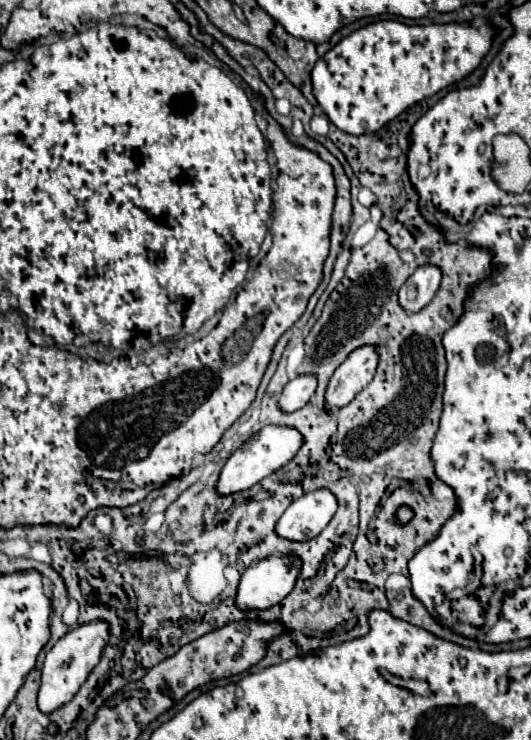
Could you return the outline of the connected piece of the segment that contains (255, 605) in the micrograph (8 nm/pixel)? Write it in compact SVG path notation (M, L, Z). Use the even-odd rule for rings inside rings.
M274 555L250 565L236 593L236 607L240 611L264 611L278 605L294 587L300 571L300 561L296 557Z

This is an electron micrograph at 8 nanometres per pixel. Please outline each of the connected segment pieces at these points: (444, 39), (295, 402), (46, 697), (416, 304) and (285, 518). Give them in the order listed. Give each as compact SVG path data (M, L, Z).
M376 21L344 37L324 57L320 57L312 69L312 93L328 115L328 119L344 133L364 135L374 133L388 121L398 117L414 103L432 97L440 89L460 81L472 69L476 69L482 57L488 53L496 31L492 25L474 29L472 25L404 25L400 21Z
M298 375L294 379L288 381L288 385L284 387L282 395L278 397L278 407L284 413L294 413L298 409L302 409L310 397L316 391L316 379L312 375Z
M98 621L90 625L80 625L72 631L68 631L46 655L44 667L42 667L42 683L38 691L38 709L42 713L52 713L66 705L80 689L80 685L86 681L94 665L100 661L102 649L108 643L108 625Z
M434 265L418 267L398 291L398 303L404 311L420 311L426 307L440 285L440 269Z
M320 489L296 499L276 523L276 533L288 541L310 541L330 523L336 513L336 499Z

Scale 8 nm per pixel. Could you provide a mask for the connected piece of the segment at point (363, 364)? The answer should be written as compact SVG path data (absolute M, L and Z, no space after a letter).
M360 347L350 353L350 357L334 371L326 395L324 409L328 413L346 407L374 377L378 365L378 355L374 347Z

